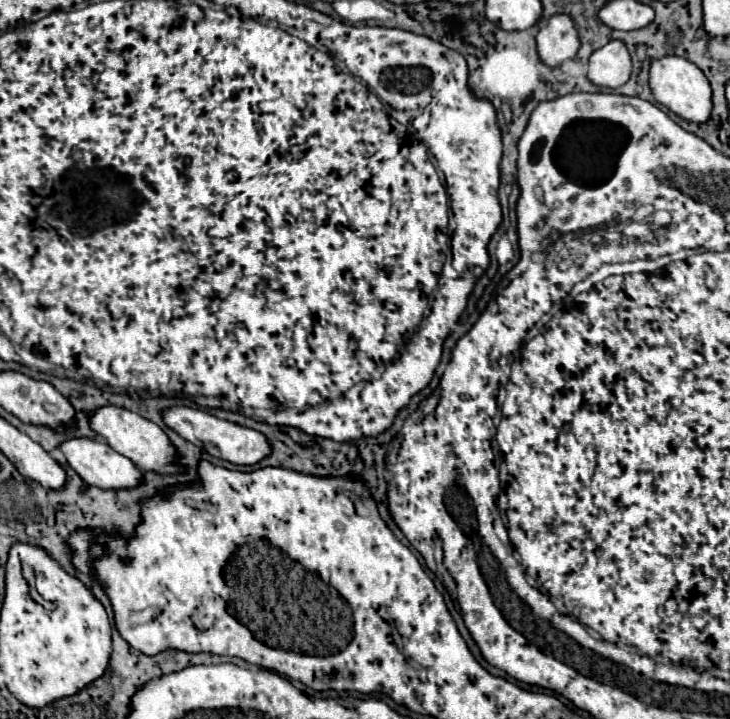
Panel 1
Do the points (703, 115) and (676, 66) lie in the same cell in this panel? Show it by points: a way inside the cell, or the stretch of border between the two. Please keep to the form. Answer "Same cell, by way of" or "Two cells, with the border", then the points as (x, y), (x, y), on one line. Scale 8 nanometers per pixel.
Same cell, by way of (691, 91)

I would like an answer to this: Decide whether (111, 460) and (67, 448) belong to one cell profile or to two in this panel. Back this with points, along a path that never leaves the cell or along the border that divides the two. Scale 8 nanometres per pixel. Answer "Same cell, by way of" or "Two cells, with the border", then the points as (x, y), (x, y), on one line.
Same cell, by way of (89, 449)

